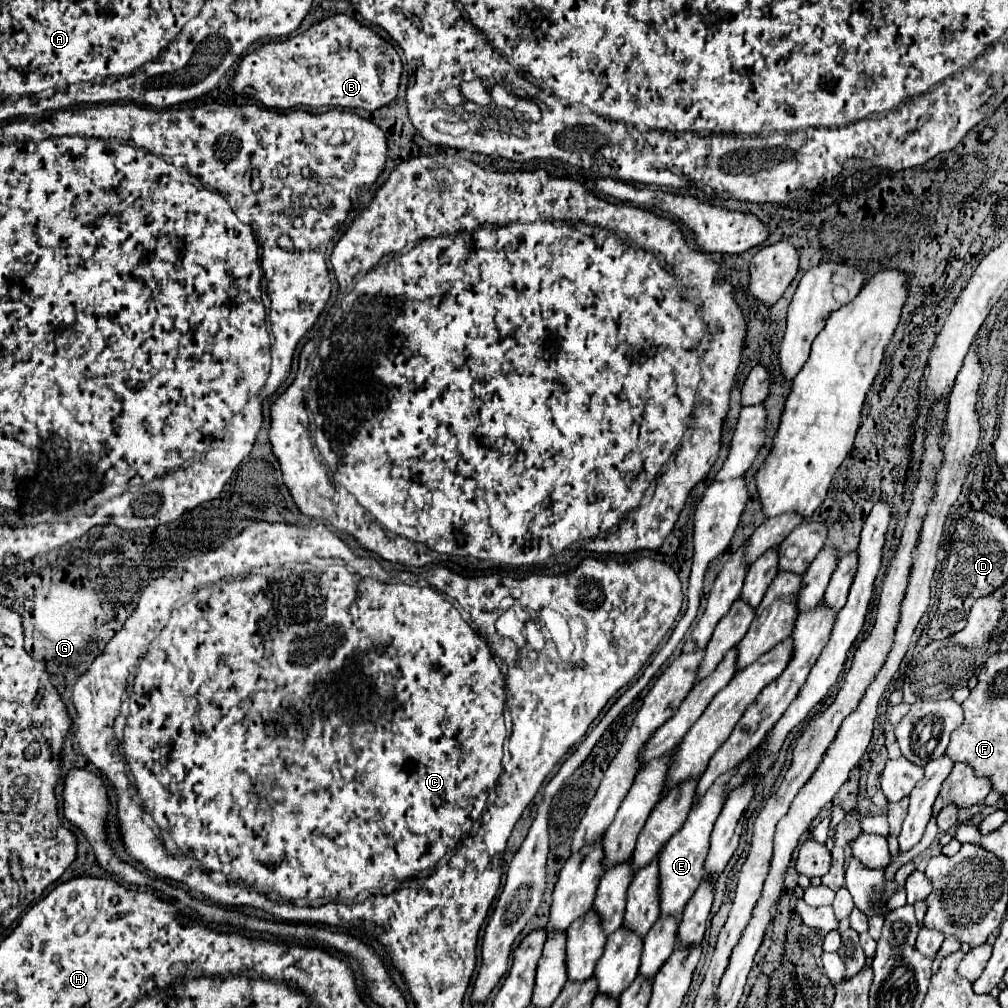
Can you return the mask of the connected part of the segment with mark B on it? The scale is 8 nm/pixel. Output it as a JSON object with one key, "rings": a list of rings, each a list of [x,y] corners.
{"rings":[[[332,15],[304,33],[248,53],[232,79],[232,89],[282,111],[296,105],[376,111],[394,101],[400,75],[402,61],[392,43],[348,15]]]}

